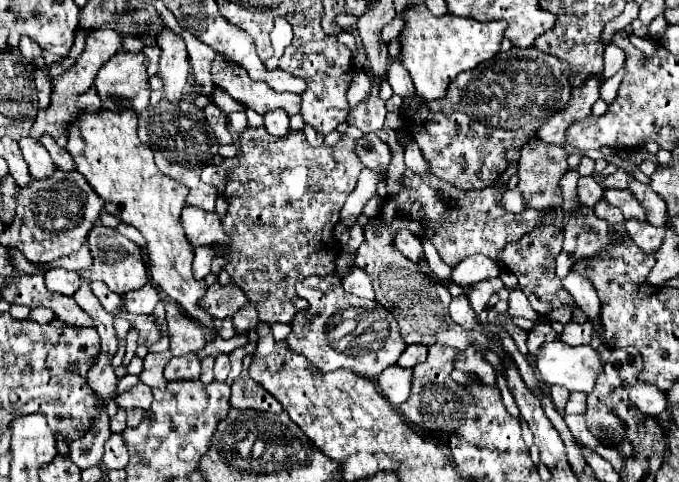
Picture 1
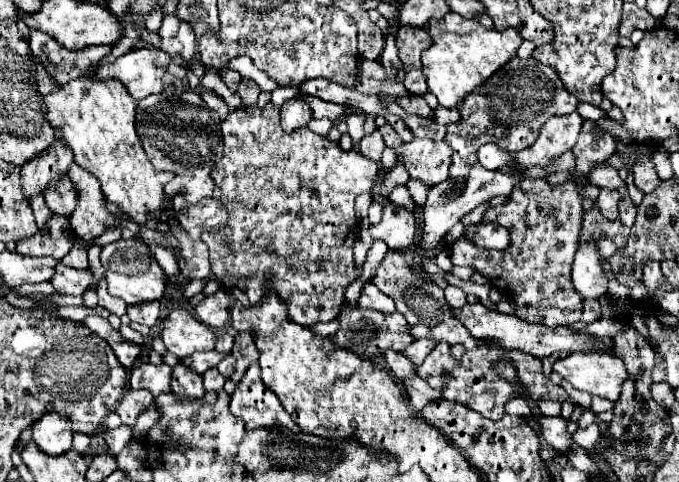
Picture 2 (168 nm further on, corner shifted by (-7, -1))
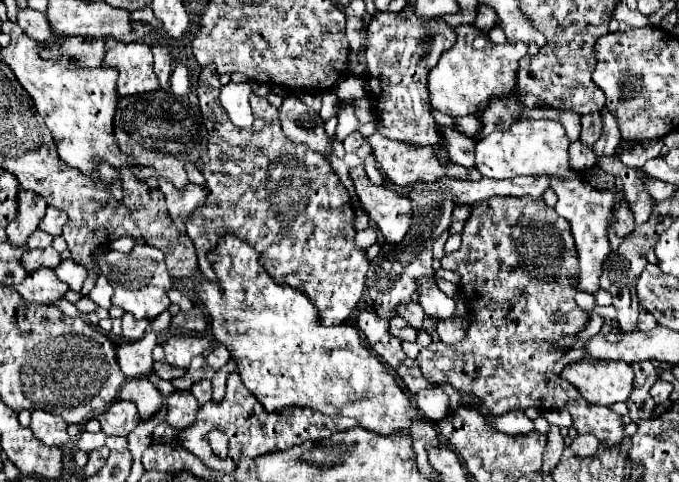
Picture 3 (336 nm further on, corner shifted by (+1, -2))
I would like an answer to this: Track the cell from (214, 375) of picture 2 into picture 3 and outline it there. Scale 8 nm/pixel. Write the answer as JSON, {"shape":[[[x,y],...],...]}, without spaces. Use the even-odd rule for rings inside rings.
{"shape":[[[202,379],[202,381],[194,383],[194,387],[190,389],[190,393],[194,393],[194,397],[198,399],[200,405],[208,403],[208,401],[210,401],[210,393],[212,393],[212,389],[210,389],[210,381],[208,381],[208,379]]]}

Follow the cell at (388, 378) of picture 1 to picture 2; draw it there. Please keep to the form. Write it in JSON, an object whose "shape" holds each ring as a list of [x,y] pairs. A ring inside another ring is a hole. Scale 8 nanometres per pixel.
{"shape":[[[410,378],[410,382],[402,382],[404,388],[406,388],[406,394],[408,394],[408,400],[410,404],[416,408],[416,410],[422,410],[422,406],[426,402],[432,402],[432,400],[438,400],[440,394],[436,390],[432,390],[426,382],[422,382],[422,378]]]}

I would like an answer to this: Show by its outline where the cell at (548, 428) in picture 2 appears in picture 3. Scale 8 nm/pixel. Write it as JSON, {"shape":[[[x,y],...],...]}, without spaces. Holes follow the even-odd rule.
{"shape":[[[512,411],[500,417],[490,417],[488,423],[502,433],[530,433],[534,431],[532,421],[524,415],[524,411]]]}

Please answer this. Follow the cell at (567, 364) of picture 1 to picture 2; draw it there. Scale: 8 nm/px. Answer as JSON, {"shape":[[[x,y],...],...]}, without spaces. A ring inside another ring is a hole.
{"shape":[[[606,352],[570,354],[556,360],[552,368],[574,388],[612,402],[618,400],[620,384],[628,378],[624,362]]]}

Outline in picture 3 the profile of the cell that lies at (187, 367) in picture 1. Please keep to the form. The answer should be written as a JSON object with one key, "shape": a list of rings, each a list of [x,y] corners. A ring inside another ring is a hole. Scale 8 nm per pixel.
{"shape":[[[188,391],[188,393],[174,393],[168,397],[168,425],[172,425],[174,429],[182,431],[186,427],[190,427],[196,419],[200,405],[196,401],[196,397]]]}

